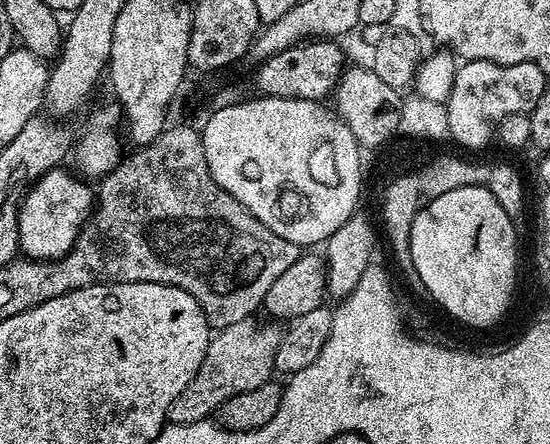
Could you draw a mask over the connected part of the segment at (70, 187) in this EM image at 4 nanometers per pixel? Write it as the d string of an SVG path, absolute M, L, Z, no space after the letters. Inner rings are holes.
M64 168L47 171L32 182L19 206L19 248L26 257L36 260L64 258L71 251L83 227L87 225L97 194L82 177Z

